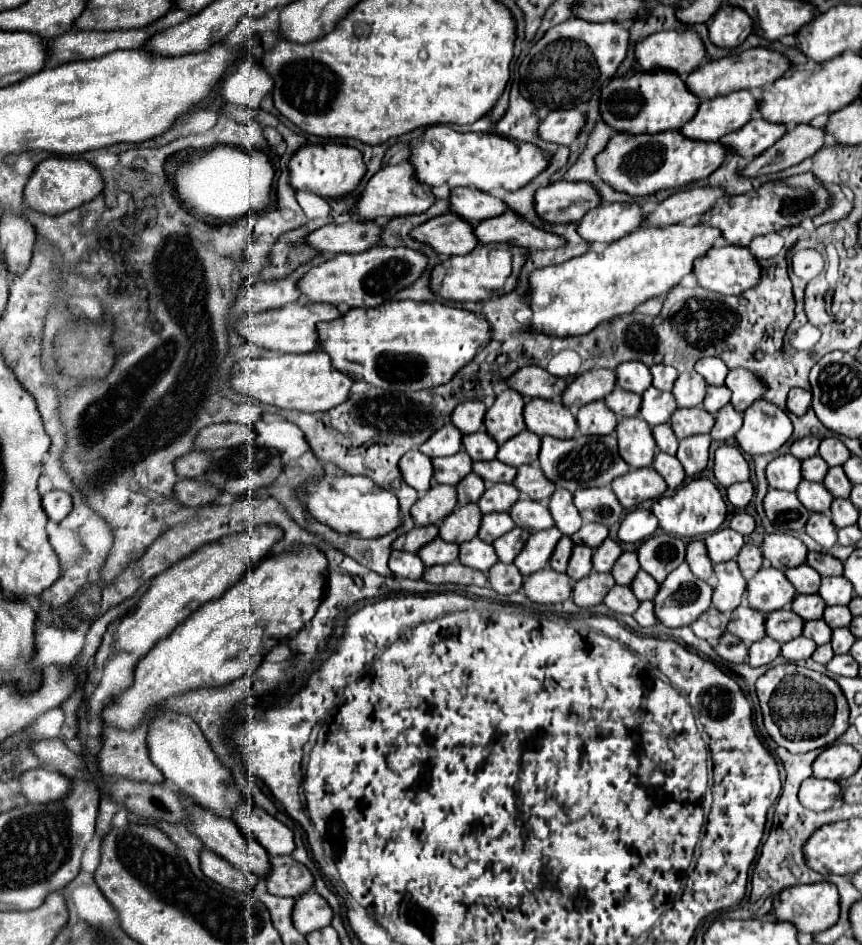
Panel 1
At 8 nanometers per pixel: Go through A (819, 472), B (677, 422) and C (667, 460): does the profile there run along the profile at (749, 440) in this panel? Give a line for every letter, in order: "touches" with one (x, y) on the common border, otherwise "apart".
A: apart
B: apart
C: apart

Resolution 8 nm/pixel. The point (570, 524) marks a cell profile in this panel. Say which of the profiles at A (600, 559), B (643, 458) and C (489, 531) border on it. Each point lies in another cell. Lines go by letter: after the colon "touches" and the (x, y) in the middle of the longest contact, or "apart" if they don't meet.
A: apart
B: apart
C: apart

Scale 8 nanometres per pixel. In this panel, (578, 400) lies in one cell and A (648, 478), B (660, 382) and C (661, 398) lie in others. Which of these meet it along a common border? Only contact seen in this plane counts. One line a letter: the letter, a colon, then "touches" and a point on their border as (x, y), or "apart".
A: apart
B: apart
C: apart

